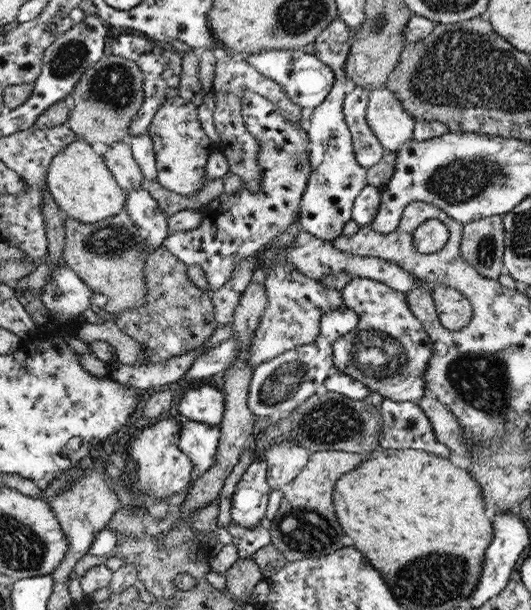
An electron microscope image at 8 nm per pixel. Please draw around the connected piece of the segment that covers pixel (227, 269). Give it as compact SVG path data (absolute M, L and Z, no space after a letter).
M249 89L241 90L240 99L248 130L261 142L259 165L263 189L250 191L248 184L241 180L240 189L234 195L222 193L205 208L204 221L197 228L169 234L162 244L188 266L201 266L211 293L232 277L238 262L260 255L274 238L295 223L312 172L308 160L311 140L301 123L291 122L275 103Z

